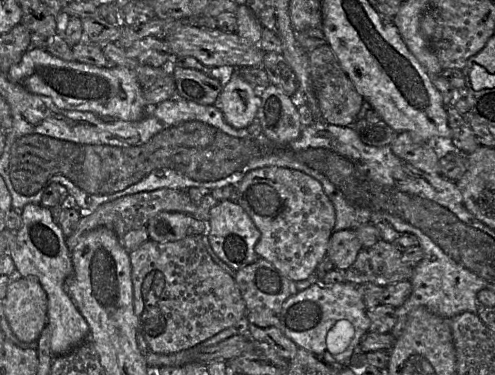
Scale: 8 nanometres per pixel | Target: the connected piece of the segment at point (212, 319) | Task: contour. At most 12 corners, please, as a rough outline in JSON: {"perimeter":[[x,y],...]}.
{"perimeter":[[205,236],[130,251],[149,351],[194,348],[245,317]]}

